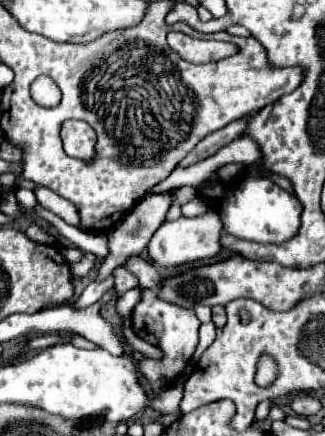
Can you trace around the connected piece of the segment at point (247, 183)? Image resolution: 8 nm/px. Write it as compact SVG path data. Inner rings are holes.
M244 177L236 189L226 193L226 199L218 205L218 215L222 219L224 231L246 241L258 243L282 243L294 235L300 227L300 201L280 189L276 183L264 177Z

